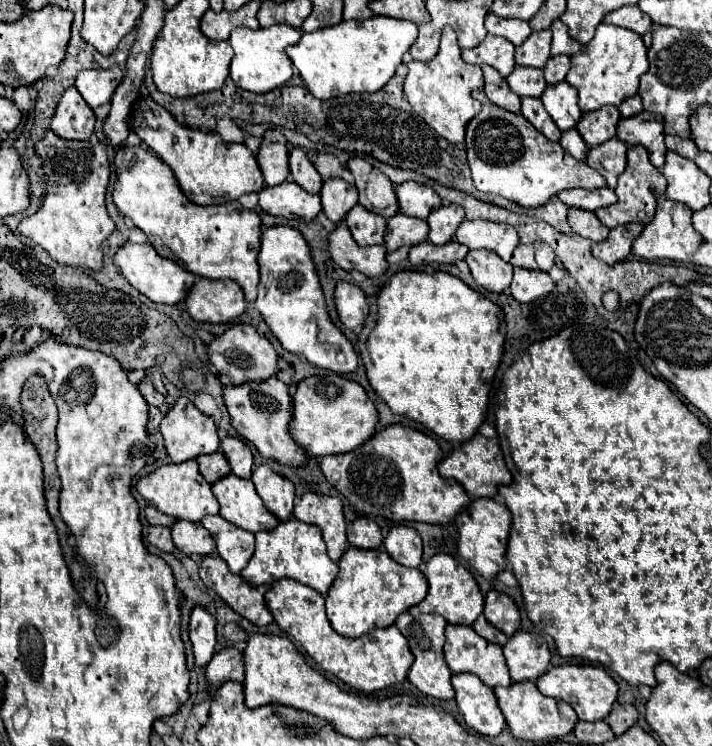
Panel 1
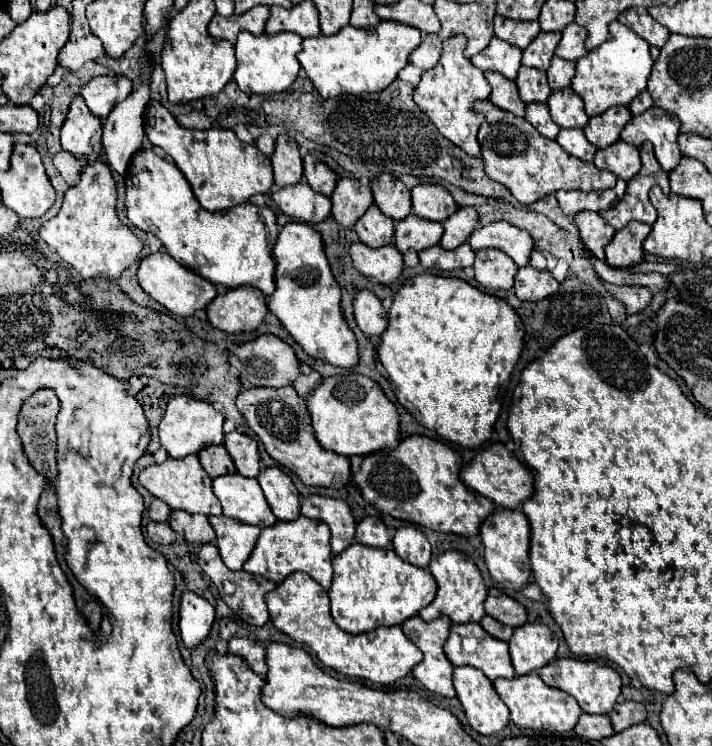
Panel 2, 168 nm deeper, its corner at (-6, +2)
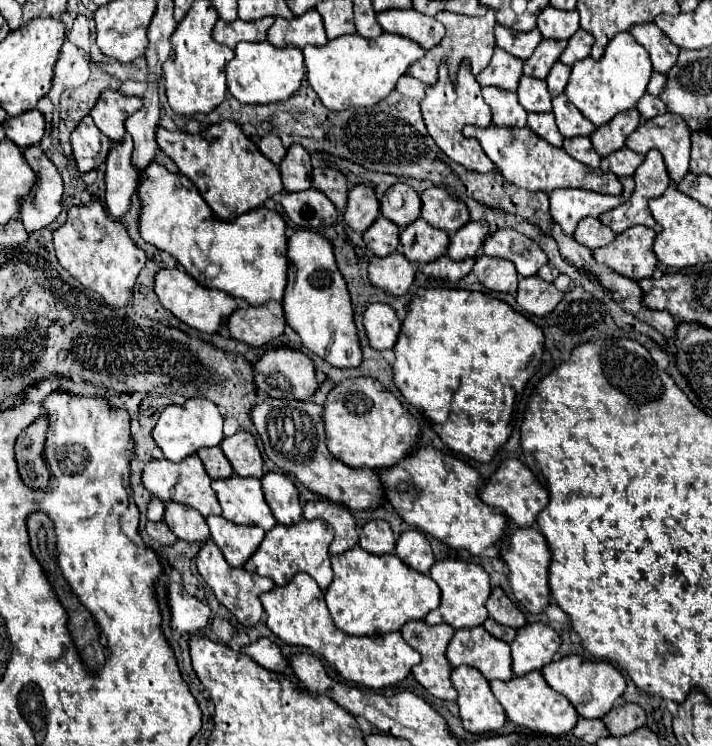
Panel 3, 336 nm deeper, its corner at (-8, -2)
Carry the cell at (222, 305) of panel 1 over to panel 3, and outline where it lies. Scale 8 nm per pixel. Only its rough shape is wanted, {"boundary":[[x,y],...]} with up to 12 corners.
{"boundary":[[281,303],[235,309],[229,335],[261,347],[285,329]]}

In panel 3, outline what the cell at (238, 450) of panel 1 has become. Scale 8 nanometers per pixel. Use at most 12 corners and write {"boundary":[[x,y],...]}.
{"boundary":[[251,433],[225,437],[221,449],[239,477],[263,477]]}

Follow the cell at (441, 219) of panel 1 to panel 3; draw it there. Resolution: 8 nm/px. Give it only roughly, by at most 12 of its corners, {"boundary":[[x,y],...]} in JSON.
{"boundary":[[485,219],[469,221],[451,235],[453,261],[475,257],[489,233]]}

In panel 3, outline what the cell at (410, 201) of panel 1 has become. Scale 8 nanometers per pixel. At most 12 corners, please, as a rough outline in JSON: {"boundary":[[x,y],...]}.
{"boundary":[[443,187],[421,193],[421,217],[453,235],[469,221]]}

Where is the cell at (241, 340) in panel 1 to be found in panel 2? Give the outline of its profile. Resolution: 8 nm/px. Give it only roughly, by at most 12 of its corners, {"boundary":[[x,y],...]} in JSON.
{"boundary":[[261,335],[231,353],[231,367],[255,387],[293,385],[293,347]]}

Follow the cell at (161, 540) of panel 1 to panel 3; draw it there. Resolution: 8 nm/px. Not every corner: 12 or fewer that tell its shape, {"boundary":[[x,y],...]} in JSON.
{"boundary":[[147,523],[147,533],[161,545],[173,545],[177,537],[165,523]]}

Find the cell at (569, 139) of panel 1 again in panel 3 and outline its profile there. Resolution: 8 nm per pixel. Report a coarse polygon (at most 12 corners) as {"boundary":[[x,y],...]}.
{"boundary":[[589,137],[565,139],[563,149],[587,167],[599,167]]}

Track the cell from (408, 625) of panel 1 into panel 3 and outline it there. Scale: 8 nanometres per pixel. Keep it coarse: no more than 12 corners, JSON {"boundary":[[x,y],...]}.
{"boundary":[[405,623],[403,639],[421,653],[415,679],[437,699],[455,701],[445,649],[451,625]]}

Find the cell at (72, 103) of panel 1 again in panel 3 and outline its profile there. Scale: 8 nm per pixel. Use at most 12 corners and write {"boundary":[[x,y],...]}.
{"boundary":[[87,115],[71,133],[77,169],[105,163],[111,141]]}

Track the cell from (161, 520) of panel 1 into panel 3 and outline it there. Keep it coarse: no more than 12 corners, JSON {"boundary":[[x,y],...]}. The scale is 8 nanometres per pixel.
{"boundary":[[161,499],[149,503],[147,519],[161,521],[165,513],[165,503]]}

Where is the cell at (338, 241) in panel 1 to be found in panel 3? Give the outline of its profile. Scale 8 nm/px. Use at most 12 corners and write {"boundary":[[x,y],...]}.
{"boundary":[[397,251],[371,257],[369,281],[391,295],[405,295],[417,263]]}

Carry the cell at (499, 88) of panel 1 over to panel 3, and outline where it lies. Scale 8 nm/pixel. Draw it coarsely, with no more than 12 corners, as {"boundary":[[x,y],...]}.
{"boundary":[[483,87],[493,123],[525,127],[527,111],[517,95]]}

